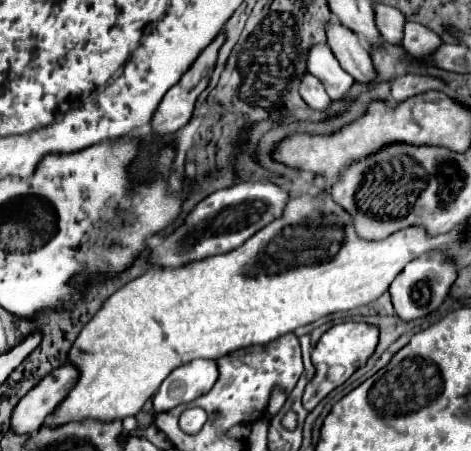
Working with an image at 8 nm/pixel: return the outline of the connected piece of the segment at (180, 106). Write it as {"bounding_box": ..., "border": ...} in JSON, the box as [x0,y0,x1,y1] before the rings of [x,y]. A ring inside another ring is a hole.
{"bounding_box":[153,32,225,134],"border":[[[219,32],[219,36],[207,46],[207,48],[203,48],[203,52],[197,56],[197,60],[191,64],[191,68],[189,68],[189,72],[185,72],[183,76],[181,76],[181,80],[165,94],[165,98],[161,100],[161,104],[159,104],[159,108],[155,110],[155,114],[153,114],[153,130],[157,132],[157,134],[173,134],[173,132],[177,132],[181,126],[185,126],[187,122],[189,122],[189,118],[191,118],[191,114],[193,114],[193,106],[195,106],[195,100],[197,100],[197,96],[207,88],[207,84],[209,84],[209,78],[211,78],[211,72],[213,72],[213,68],[215,68],[215,62],[217,62],[217,54],[219,54],[219,48],[223,46],[223,42],[225,42],[225,32]]]}

